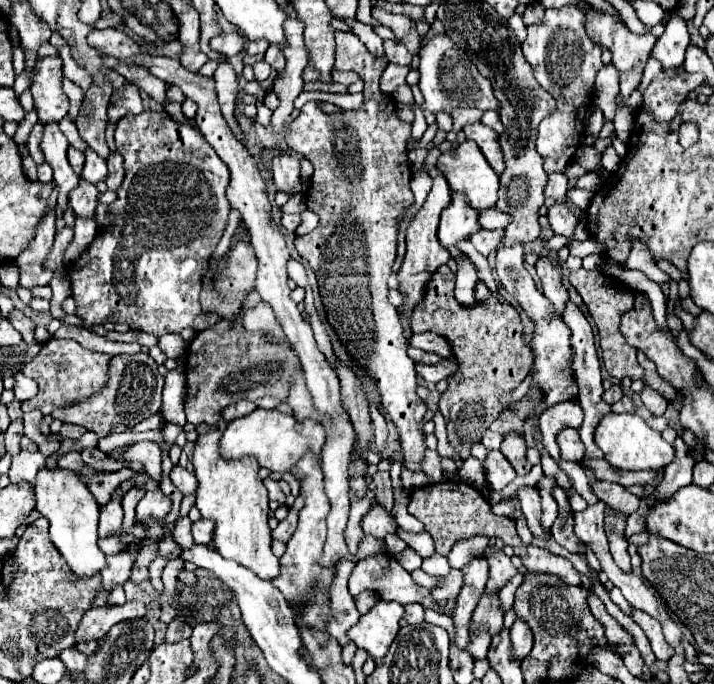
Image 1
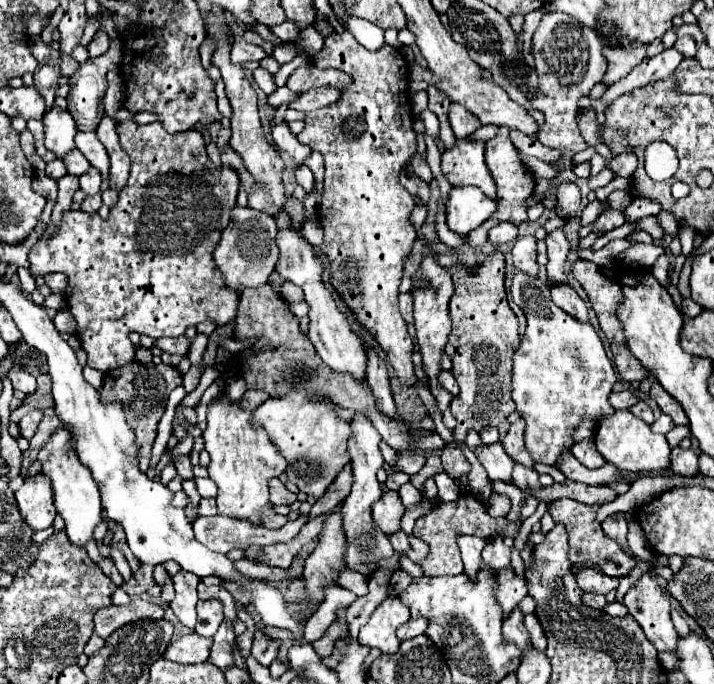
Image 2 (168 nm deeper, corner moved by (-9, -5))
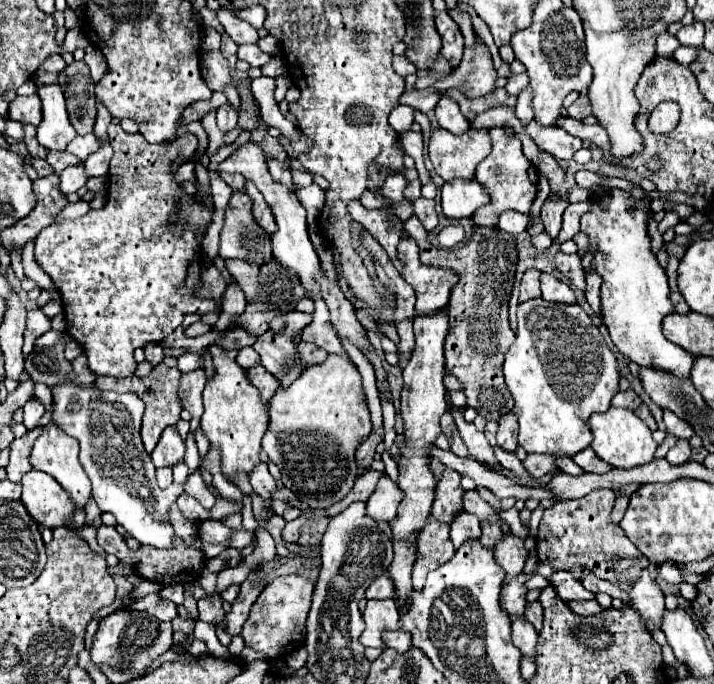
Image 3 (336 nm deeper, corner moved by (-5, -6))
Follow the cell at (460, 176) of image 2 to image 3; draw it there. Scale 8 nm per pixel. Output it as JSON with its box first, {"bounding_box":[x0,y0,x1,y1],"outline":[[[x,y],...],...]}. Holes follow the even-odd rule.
{"bounding_box":[429,128,491,180],"outline":[[[443,128],[431,132],[429,138],[429,158],[435,166],[435,172],[445,180],[475,176],[477,164],[491,152],[489,130],[475,132],[469,128],[463,136],[455,136]]]}

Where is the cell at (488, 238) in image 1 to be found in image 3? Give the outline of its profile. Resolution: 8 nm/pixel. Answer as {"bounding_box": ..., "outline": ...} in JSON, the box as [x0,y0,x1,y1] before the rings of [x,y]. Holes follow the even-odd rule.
{"bounding_box":[499,212,529,234],"outline":[[[503,212],[501,218],[499,218],[499,228],[509,232],[509,234],[521,234],[529,224],[529,216],[527,214],[521,214],[521,212]]]}

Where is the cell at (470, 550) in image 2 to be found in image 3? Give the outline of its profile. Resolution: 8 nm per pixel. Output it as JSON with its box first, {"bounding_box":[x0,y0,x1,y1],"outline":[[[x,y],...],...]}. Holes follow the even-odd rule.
{"bounding_box":[451,512,481,548],"outline":[[[461,512],[453,518],[451,522],[451,540],[453,546],[459,548],[465,540],[477,540],[481,536],[481,526],[477,516],[469,514],[469,512]]]}

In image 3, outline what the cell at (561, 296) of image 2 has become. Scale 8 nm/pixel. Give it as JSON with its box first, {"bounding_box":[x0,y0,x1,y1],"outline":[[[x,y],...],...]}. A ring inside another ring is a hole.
{"bounding_box":[541,274,577,304],"outline":[[[541,274],[541,292],[543,292],[543,300],[547,302],[563,302],[563,304],[577,302],[573,290],[551,274]]]}

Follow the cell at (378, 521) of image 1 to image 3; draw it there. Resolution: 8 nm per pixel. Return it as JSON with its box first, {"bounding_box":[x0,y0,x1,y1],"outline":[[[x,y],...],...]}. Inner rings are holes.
{"bounding_box":[367,474,403,522],"outline":[[[381,474],[375,492],[367,500],[367,514],[377,522],[389,522],[395,518],[401,500],[403,490],[387,474]]]}

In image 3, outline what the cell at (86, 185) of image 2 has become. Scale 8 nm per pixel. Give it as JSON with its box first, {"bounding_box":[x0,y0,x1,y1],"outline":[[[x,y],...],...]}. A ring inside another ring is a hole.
{"bounding_box":[83,140,113,178],"outline":[[[99,140],[99,150],[95,154],[91,154],[83,162],[89,178],[93,178],[93,176],[105,176],[109,172],[109,160],[111,160],[111,156],[113,156],[113,150],[111,150],[109,140]]]}

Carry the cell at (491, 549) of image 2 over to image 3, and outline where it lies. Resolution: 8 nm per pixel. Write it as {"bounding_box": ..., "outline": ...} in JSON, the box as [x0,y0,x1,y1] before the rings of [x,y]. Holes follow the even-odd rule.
{"bounding_box":[481,520,503,548],"outline":[[[481,520],[481,530],[483,530],[483,534],[481,534],[481,544],[483,544],[485,548],[495,548],[495,544],[499,542],[499,538],[501,538],[501,534],[503,534],[499,522]]]}

